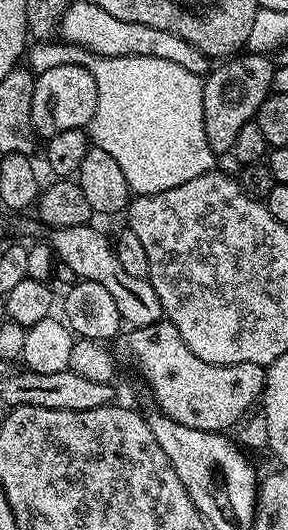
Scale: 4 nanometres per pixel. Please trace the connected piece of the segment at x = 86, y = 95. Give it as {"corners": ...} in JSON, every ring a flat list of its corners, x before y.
{"corners":[[60,63,51,65,42,76,38,75,33,82,31,100,33,130,41,138,63,134,63,130,85,128,93,121,93,115,99,102,99,90,93,75,81,64]]}

